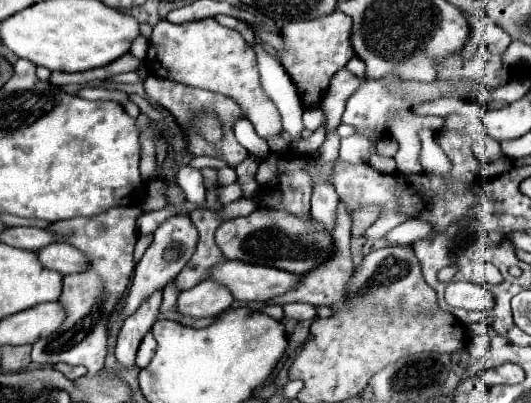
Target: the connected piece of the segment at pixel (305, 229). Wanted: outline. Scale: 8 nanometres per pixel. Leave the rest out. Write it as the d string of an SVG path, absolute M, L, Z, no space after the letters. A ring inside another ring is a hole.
M256 209L246 217L224 221L216 229L216 243L226 259L276 267L296 275L304 275L332 255L332 237L322 235L314 227L314 219L294 219L294 215L286 215L284 211L268 209Z

